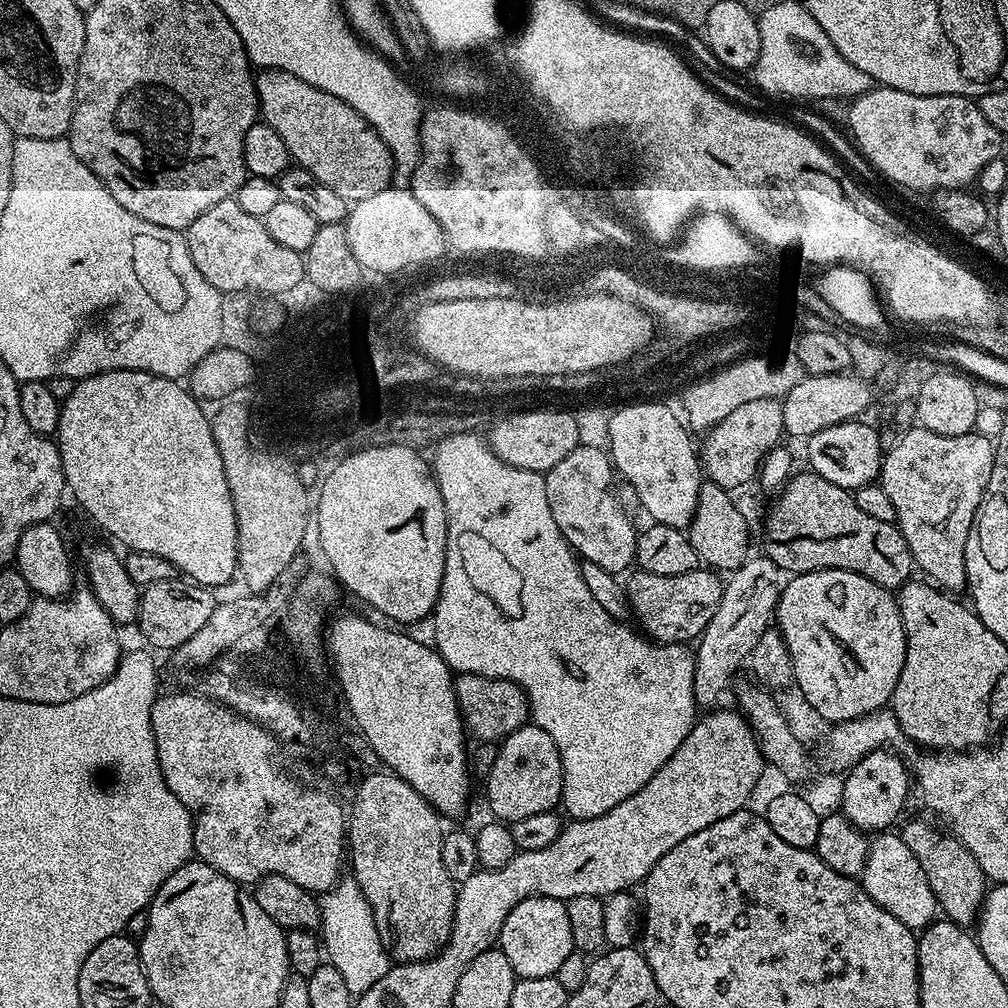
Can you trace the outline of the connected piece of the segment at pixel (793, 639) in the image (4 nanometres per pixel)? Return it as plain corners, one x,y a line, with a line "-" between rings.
841,568
801,572
782,588
774,620
790,654
795,687
800,687
805,702
822,719
841,724
844,720
879,712
891,701
906,658
906,634
897,597
889,589
870,582
862,574

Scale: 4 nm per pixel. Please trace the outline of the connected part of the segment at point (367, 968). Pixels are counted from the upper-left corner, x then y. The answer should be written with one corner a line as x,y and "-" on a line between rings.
355,878
337,880
333,888
329,888
319,897
319,901
318,932
322,937
322,948
326,953
327,963
338,968
350,993
359,994
370,990
370,986
374,986
374,982
378,982
378,978
382,978
382,974
386,974
390,967
390,957
380,941
370,902
366,902

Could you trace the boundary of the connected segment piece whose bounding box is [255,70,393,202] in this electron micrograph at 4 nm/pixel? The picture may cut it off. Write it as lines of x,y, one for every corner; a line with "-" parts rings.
264,70
255,77
256,97
260,100
259,115
263,123
269,124
276,131
278,138
286,142
289,157
299,167
305,168
313,180
322,182
334,190
344,200
355,202
371,198
392,184
392,154
380,135
342,98
334,98
334,94
326,94
306,82
302,78
294,78
294,74
279,70

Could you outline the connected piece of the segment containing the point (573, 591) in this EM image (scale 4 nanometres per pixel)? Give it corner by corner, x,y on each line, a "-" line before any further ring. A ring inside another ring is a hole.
471,432
454,434
450,438
435,445
436,457
431,457
430,467
440,488
442,502
446,506
448,519
448,545
446,546
446,562
442,574
442,586
432,609
430,625
434,647
448,667
456,674
474,674
488,676
491,680
513,680
528,695
528,710
531,723
537,724
550,738
554,738
554,746
558,746
558,754
562,758
564,771
564,795
562,808
573,820
589,820
606,814
618,802
630,798
666,763
682,746
686,734
692,728
698,716
698,707
694,696
695,655
683,644
657,644
649,639
642,640
631,632
627,623
615,620
598,603
598,598
590,594
586,582
582,578
581,561
575,552
568,547
562,530
558,530
558,522
554,522
550,502
546,498
546,482
539,472
522,470
502,462
493,454
491,448
479,435

